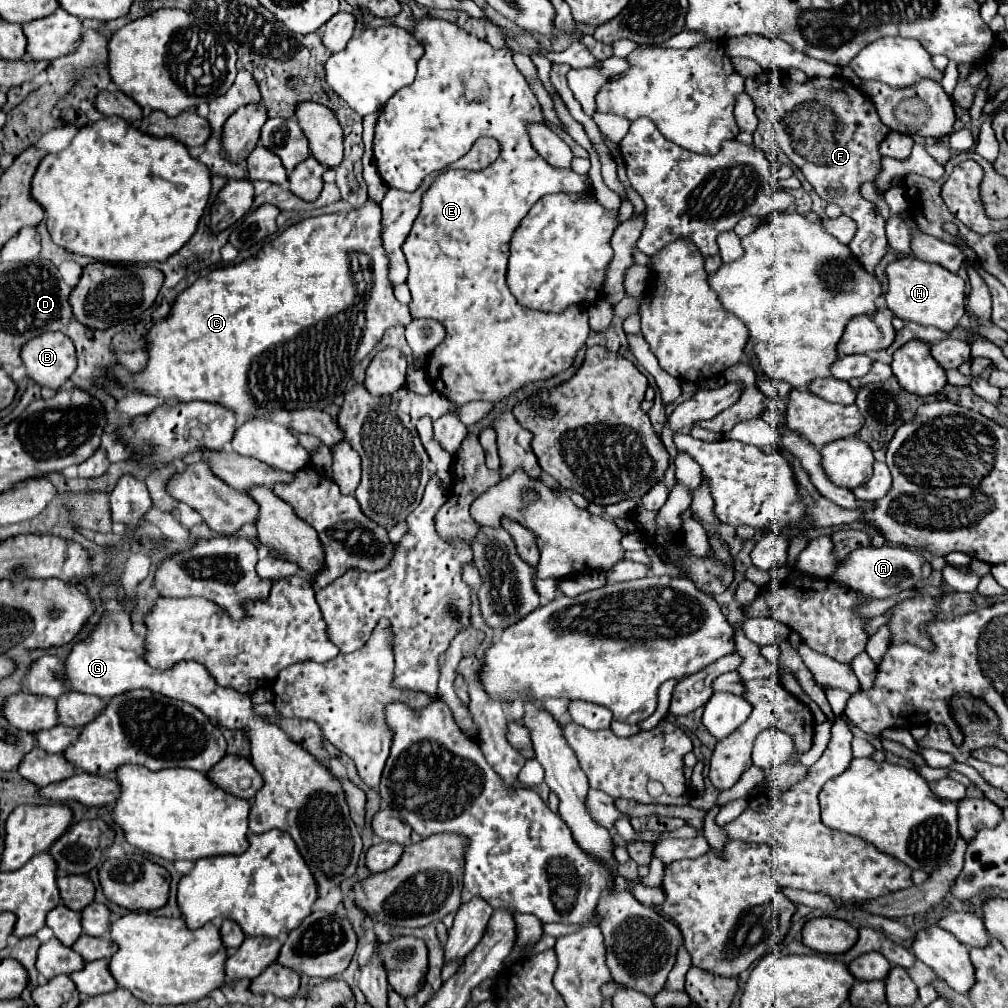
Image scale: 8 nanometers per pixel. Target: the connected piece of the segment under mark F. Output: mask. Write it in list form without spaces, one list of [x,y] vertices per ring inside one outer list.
[[[759,73],[757,85],[755,77],[745,79],[745,91],[753,97],[755,107],[761,107],[767,113],[767,119],[777,133],[779,147],[803,171],[815,193],[827,203],[839,205],[841,211],[857,223],[857,233],[849,243],[849,249],[861,267],[867,273],[873,273],[889,245],[885,237],[885,221],[875,205],[859,195],[859,185],[871,181],[879,173],[879,145],[891,129],[881,123],[877,109],[867,95],[841,79],[809,79],[799,85],[787,77],[767,83],[767,77],[773,79],[771,73]]]

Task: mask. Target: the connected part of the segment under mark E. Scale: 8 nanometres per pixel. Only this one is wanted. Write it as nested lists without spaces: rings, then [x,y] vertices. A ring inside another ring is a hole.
[[[443,19],[417,21],[415,37],[423,43],[425,55],[417,63],[417,77],[409,89],[395,93],[379,111],[375,123],[373,155],[381,179],[391,189],[413,191],[419,187],[425,175],[437,169],[445,169],[453,161],[461,159],[479,137],[493,137],[501,145],[501,155],[485,171],[447,169],[433,181],[431,189],[423,197],[421,213],[402,245],[409,263],[407,285],[411,291],[411,317],[435,319],[445,327],[445,341],[441,341],[427,357],[425,373],[453,405],[463,407],[469,401],[503,401],[523,389],[527,383],[547,381],[567,371],[579,349],[589,337],[587,309],[581,305],[567,309],[565,313],[533,311],[513,297],[505,283],[509,245],[521,219],[545,193],[575,193],[592,185],[588,174],[580,175],[571,169],[553,169],[543,163],[543,157],[533,149],[529,137],[529,125],[545,123],[543,109],[529,87],[527,77],[513,63],[511,49],[493,49],[479,37],[459,29]],[[435,365],[443,385],[435,381]]]

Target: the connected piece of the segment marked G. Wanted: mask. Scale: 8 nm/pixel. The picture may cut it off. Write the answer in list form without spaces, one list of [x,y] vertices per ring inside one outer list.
[[[103,587],[101,597],[109,615],[101,619],[99,627],[85,641],[77,643],[63,661],[69,687],[79,693],[99,695],[105,701],[133,689],[149,689],[177,701],[187,701],[217,725],[229,731],[245,733],[251,747],[251,763],[263,777],[263,787],[257,791],[249,813],[249,831],[287,831],[317,879],[319,897],[325,897],[333,885],[339,885],[343,879],[351,877],[361,855],[361,835],[353,821],[349,821],[347,797],[341,781],[281,727],[257,715],[249,695],[231,687],[221,687],[205,665],[197,661],[179,661],[169,669],[151,667],[145,661],[145,639],[133,633],[131,619],[119,603],[119,589]]]

